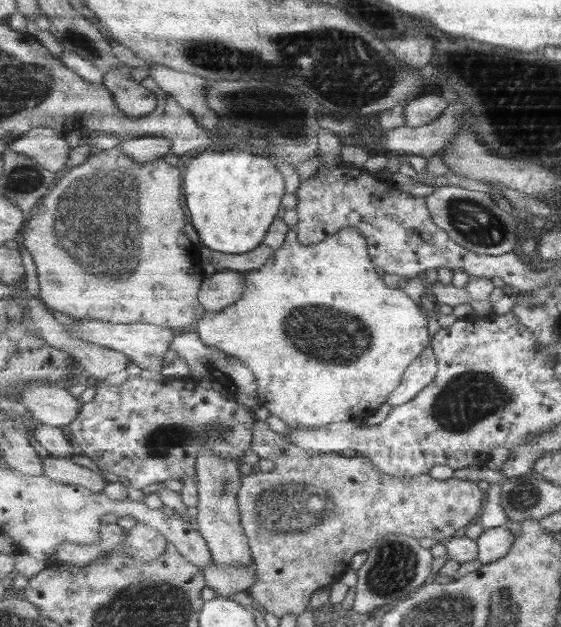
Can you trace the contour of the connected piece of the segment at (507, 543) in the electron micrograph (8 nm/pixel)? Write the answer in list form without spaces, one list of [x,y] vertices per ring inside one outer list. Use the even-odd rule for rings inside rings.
[[[505,526],[485,528],[476,539],[478,560],[486,564],[501,559],[513,545],[515,535]]]

